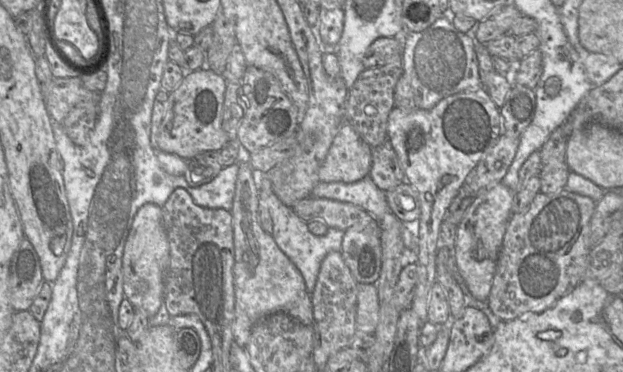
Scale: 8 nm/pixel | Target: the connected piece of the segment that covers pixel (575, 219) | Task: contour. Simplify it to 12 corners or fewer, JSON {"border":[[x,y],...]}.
{"border":[[591,198],[511,215],[486,300],[510,321],[583,280]]}

